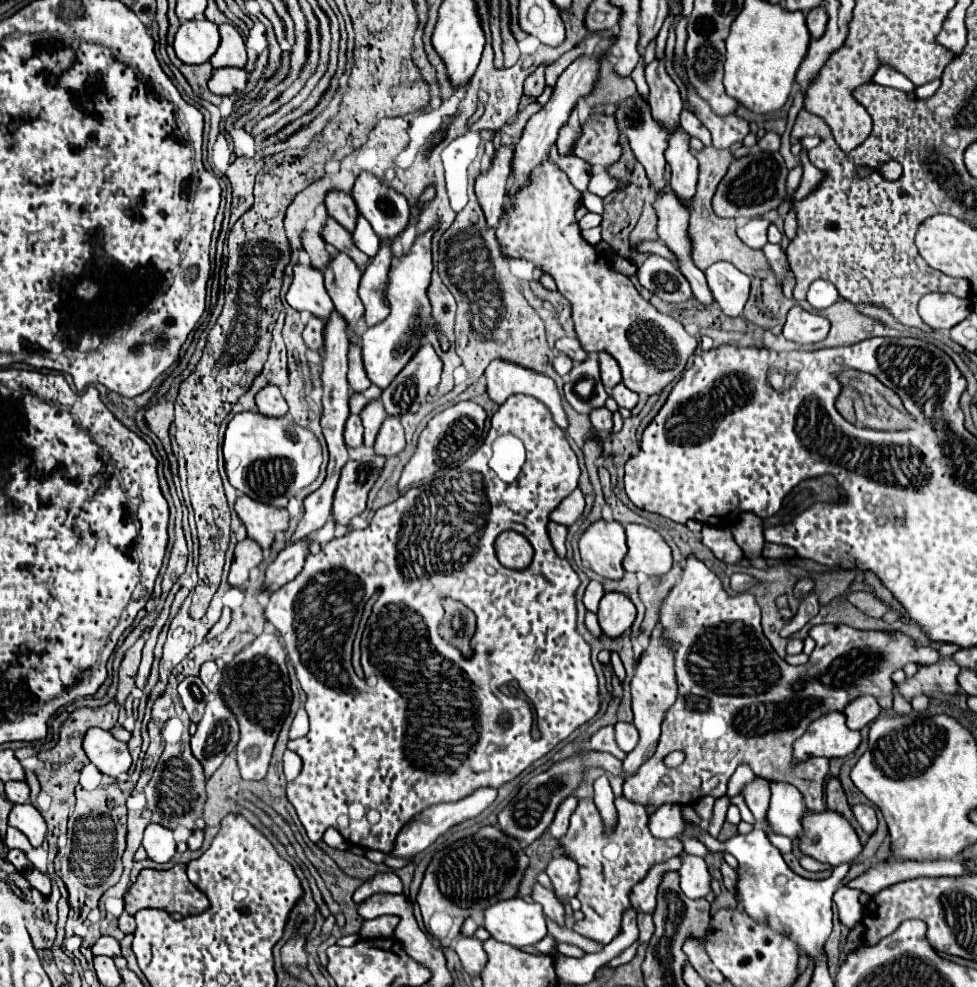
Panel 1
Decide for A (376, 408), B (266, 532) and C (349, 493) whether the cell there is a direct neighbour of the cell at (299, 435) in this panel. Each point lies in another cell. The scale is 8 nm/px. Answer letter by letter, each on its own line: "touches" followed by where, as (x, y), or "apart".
A: apart
B: touches (261, 501)
C: apart

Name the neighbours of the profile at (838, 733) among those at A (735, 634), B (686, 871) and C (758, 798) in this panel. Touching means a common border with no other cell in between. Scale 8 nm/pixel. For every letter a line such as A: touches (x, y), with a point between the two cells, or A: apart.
A: touches (805, 732)
B: apart
C: apart

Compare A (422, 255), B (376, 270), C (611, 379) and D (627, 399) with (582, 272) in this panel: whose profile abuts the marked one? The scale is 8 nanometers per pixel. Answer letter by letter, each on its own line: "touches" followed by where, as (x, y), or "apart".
A: apart
B: apart
C: touches (616, 362)
D: touches (629, 388)

